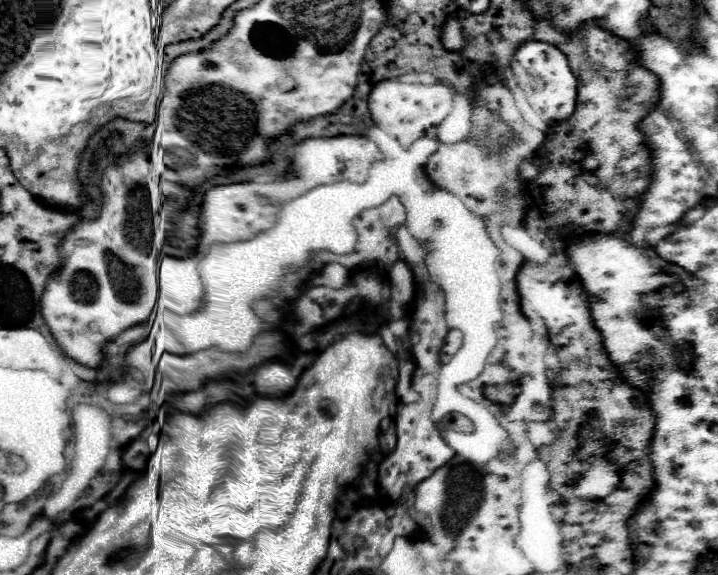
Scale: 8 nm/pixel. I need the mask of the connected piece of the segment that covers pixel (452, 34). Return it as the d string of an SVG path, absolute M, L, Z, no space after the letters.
M448 20L448 24L444 24L444 48L452 48L452 52L460 52L464 44L468 44L468 40L460 36L460 24L456 24L456 20Z

